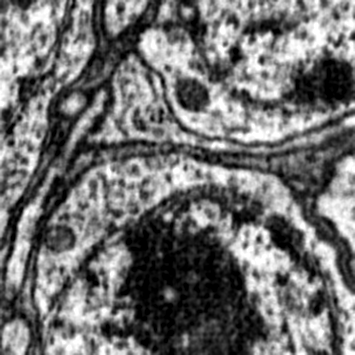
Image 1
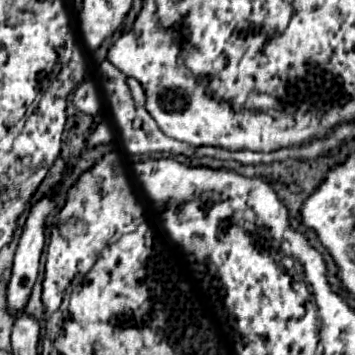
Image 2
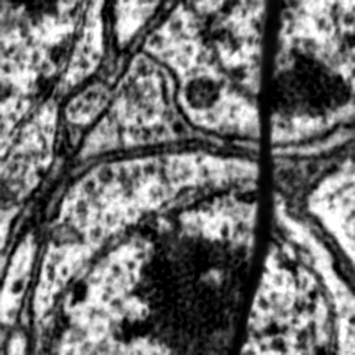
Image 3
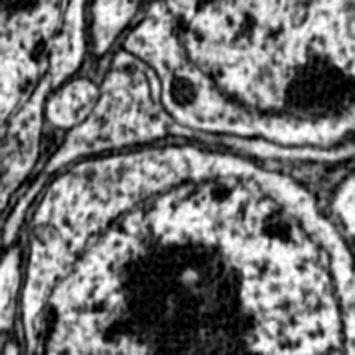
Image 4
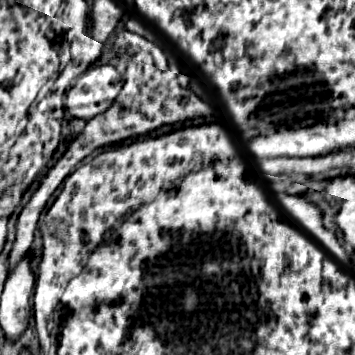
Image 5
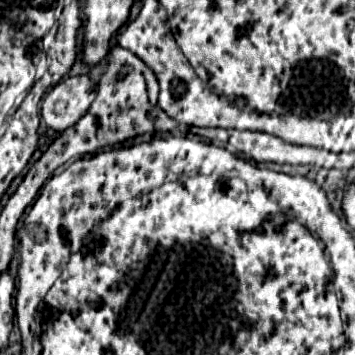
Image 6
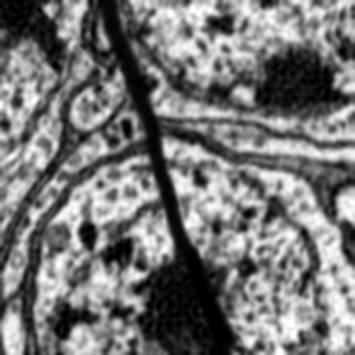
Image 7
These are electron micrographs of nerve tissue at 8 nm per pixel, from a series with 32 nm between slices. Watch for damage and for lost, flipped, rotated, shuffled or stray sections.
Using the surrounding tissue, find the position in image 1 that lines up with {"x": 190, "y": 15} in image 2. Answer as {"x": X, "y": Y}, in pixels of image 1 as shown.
{"x": 201, "y": 10}

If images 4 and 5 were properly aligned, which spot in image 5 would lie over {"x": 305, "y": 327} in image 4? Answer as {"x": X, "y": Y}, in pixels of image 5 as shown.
{"x": 324, "y": 321}

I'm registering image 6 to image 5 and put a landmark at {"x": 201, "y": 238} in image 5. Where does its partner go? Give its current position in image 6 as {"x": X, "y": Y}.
{"x": 177, "y": 248}

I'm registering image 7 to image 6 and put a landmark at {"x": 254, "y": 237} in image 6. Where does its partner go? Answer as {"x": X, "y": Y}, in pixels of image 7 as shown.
{"x": 233, "y": 231}

